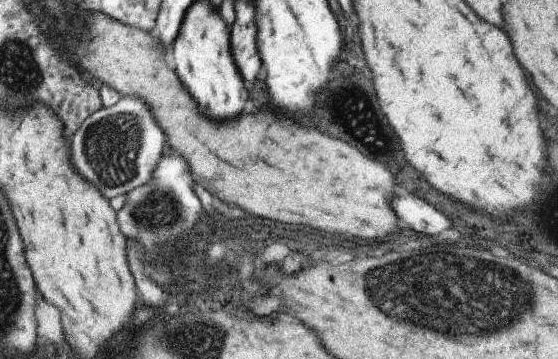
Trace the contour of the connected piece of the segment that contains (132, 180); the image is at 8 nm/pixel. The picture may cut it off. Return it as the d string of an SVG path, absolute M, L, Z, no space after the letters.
M121 95L115 105L83 119L70 135L69 163L81 179L93 185L105 199L111 199L151 181L149 175L161 155L163 143L165 135L139 95Z

